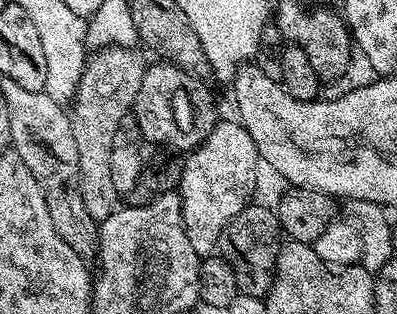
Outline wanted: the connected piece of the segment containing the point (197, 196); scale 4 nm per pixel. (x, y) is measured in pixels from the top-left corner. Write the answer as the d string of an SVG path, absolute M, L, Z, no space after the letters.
M234 119L219 120L208 139L204 139L204 143L183 160L182 178L176 192L182 201L182 218L188 231L188 243L192 243L192 251L196 251L199 258L205 259L217 250L224 227L236 215L240 215L240 211L251 200L250 192L254 189L254 172L257 171L258 165L260 166L260 158L252 135Z

